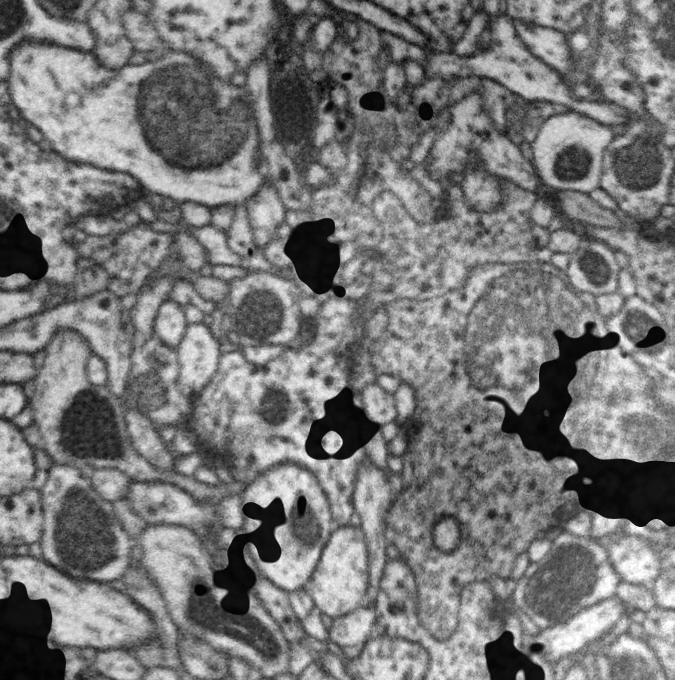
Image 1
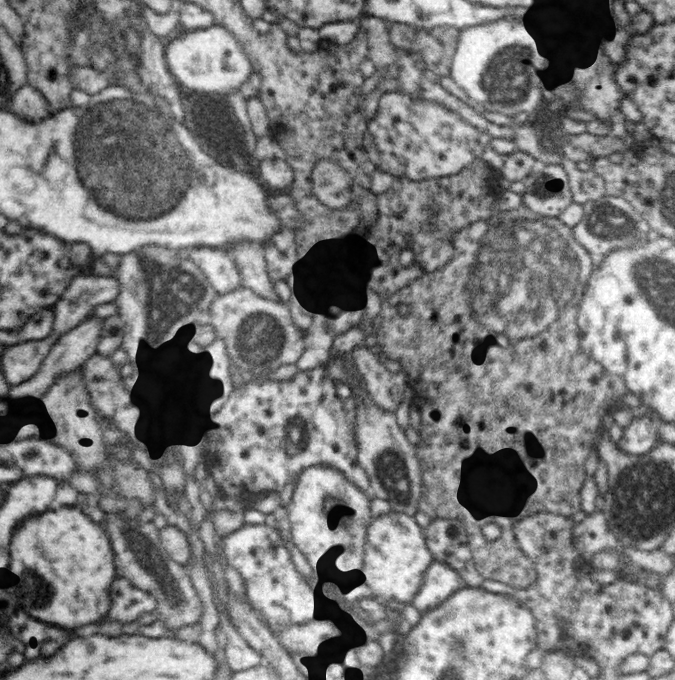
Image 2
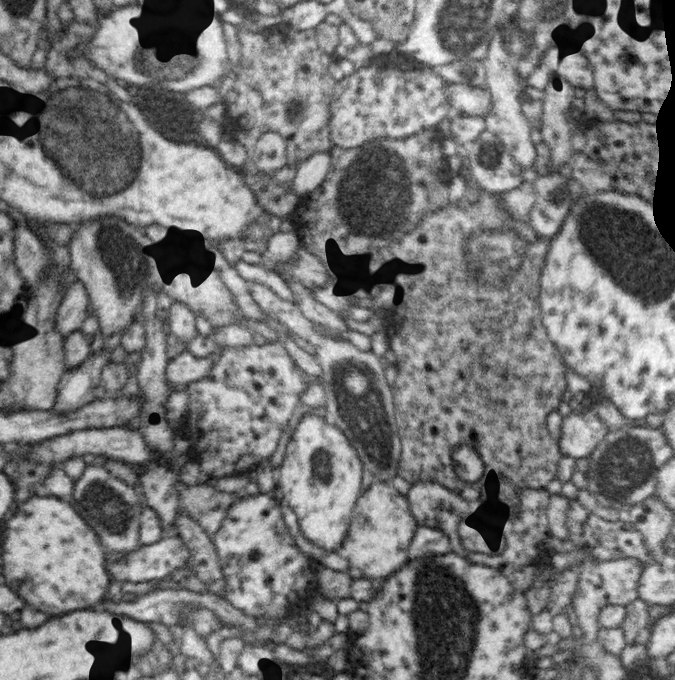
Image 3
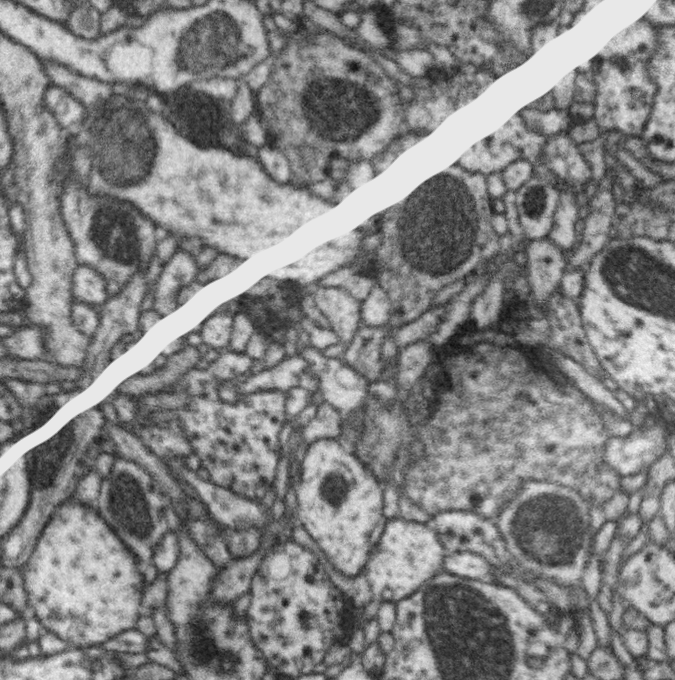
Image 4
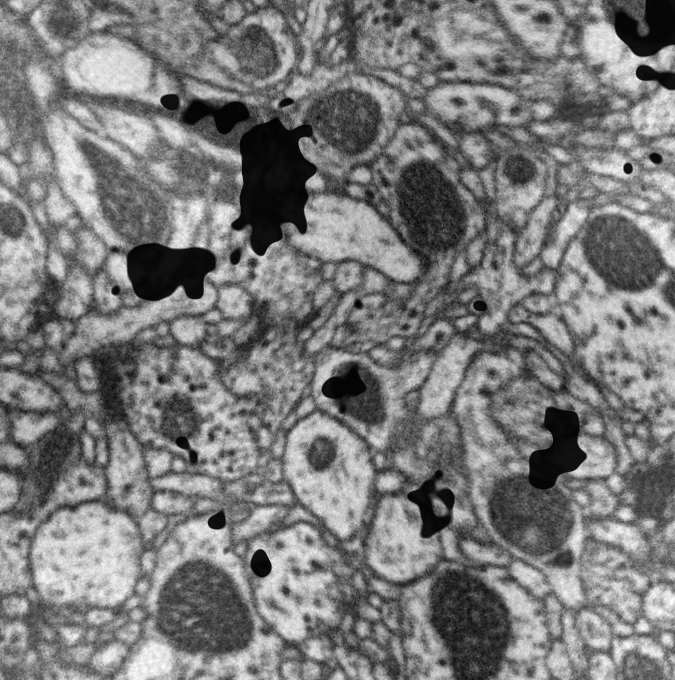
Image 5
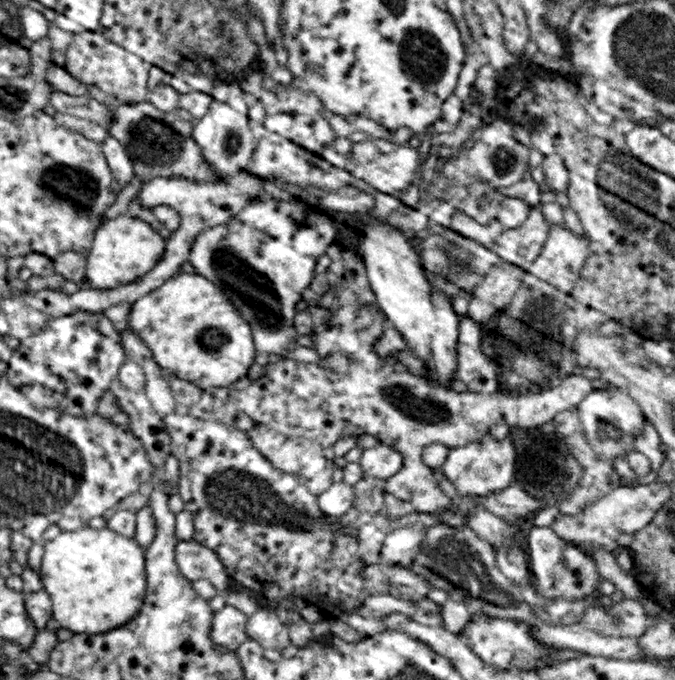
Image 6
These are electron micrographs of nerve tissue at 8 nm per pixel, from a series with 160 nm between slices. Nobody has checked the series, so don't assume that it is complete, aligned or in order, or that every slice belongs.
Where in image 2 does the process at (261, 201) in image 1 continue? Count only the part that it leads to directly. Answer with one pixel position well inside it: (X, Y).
(251, 258)

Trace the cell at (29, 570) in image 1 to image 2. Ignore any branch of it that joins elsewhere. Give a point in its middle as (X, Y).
(119, 677)

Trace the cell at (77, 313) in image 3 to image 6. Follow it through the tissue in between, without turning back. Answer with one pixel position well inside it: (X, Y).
(400, 546)

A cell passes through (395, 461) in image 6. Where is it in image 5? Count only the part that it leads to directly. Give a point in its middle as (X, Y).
(235, 304)

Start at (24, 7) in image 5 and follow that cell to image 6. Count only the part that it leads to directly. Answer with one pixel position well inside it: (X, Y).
(661, 640)

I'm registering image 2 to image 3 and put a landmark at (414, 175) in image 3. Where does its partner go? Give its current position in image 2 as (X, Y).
(463, 202)

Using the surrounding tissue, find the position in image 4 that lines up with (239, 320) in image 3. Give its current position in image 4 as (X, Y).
(281, 357)

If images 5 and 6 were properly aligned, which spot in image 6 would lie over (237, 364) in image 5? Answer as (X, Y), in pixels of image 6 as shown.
(295, 446)

